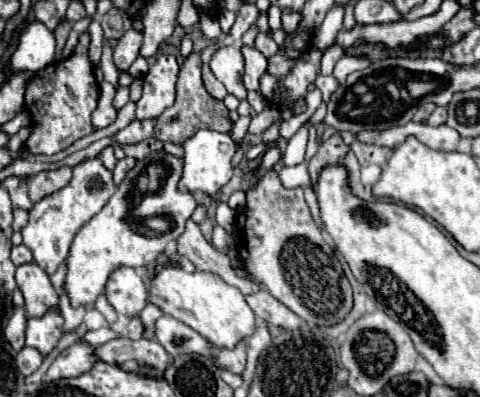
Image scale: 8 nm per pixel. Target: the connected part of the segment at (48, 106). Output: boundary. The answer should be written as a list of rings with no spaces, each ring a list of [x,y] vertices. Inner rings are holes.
[[[83,33],[71,57],[63,59],[61,63],[47,65],[43,71],[35,73],[31,83],[27,85],[25,105],[33,117],[33,125],[25,147],[29,147],[33,155],[55,155],[73,145],[77,139],[95,131],[91,125],[91,113],[97,107],[99,85],[95,81],[93,67],[87,57],[87,47],[89,33]]]

